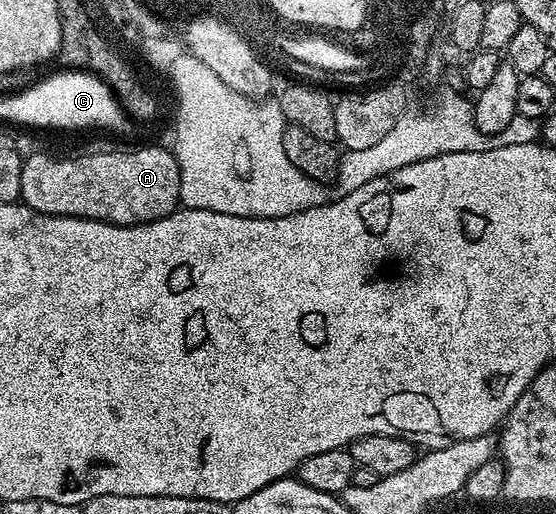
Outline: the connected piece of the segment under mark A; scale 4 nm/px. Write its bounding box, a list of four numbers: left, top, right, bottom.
[20,145,180,225]

